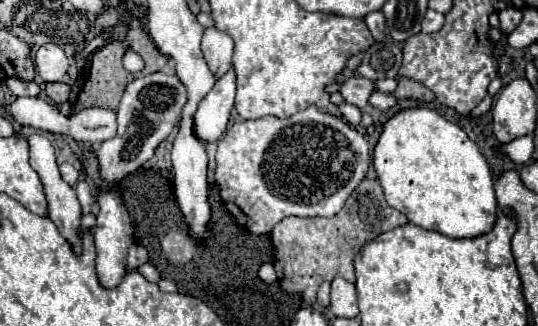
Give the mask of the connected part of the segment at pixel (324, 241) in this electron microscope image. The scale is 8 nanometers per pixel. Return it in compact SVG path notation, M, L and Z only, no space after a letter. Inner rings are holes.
M365 179L345 201L343 209L333 215L333 217L311 217L311 219L301 219L301 217L285 217L283 221L279 221L273 231L271 231L271 241L273 241L273 249L275 249L275 271L279 277L279 285L281 289L285 289L287 293L299 293L303 297L303 303L311 305L315 303L317 297L317 289L323 281L333 281L335 277L343 277L349 283L355 283L355 273L353 273L353 259L359 253L359 249L373 241L377 235L391 231L395 227L401 227L409 223L407 217L403 213L399 213L397 209L389 207L383 195L383 187L377 179Z

